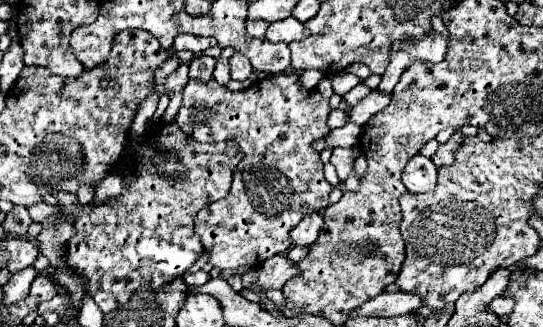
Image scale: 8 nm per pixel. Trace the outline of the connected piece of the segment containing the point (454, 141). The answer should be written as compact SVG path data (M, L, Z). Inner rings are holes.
M460 130L456 131L456 134L444 144L440 144L436 154L432 156L432 162L434 162L436 168L442 168L442 166L450 166L454 162L454 154L458 150L458 144L462 142L462 133Z

